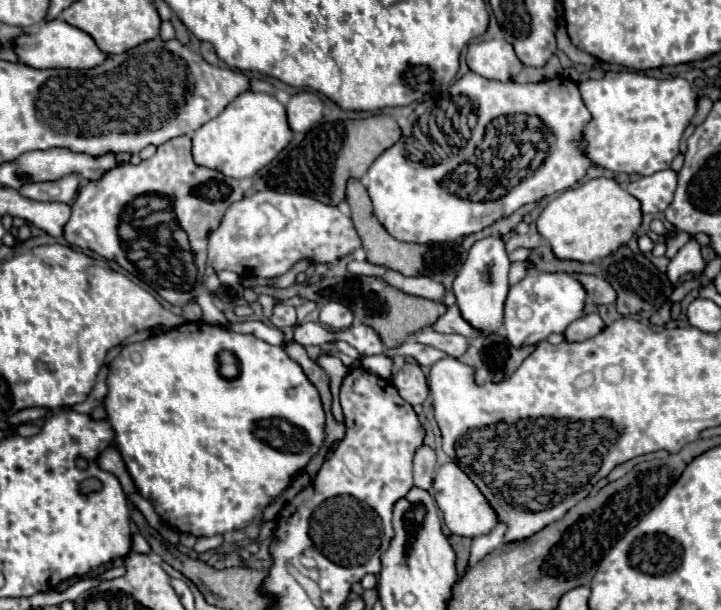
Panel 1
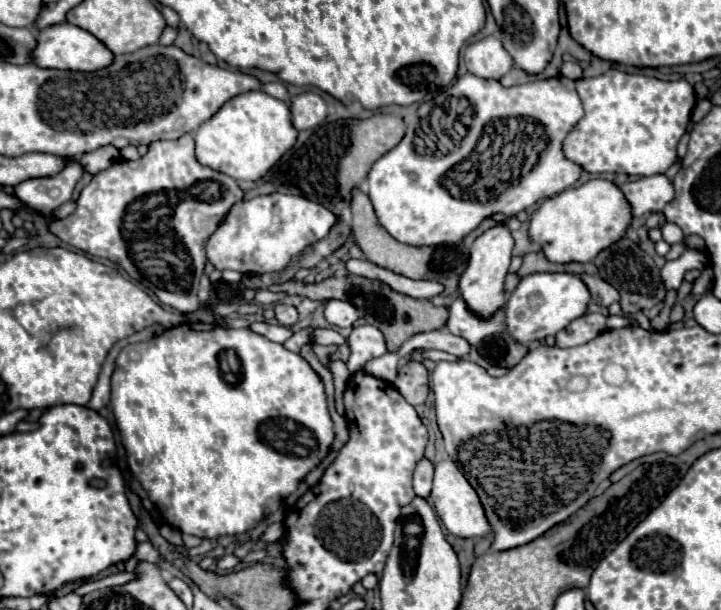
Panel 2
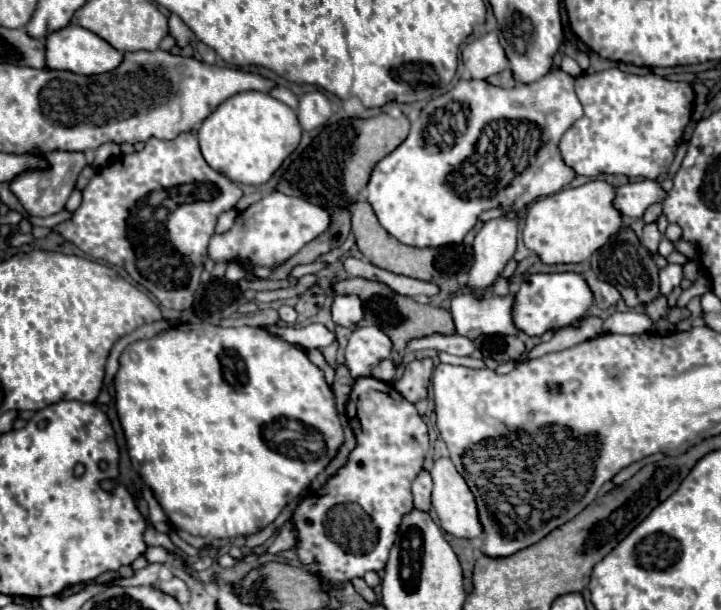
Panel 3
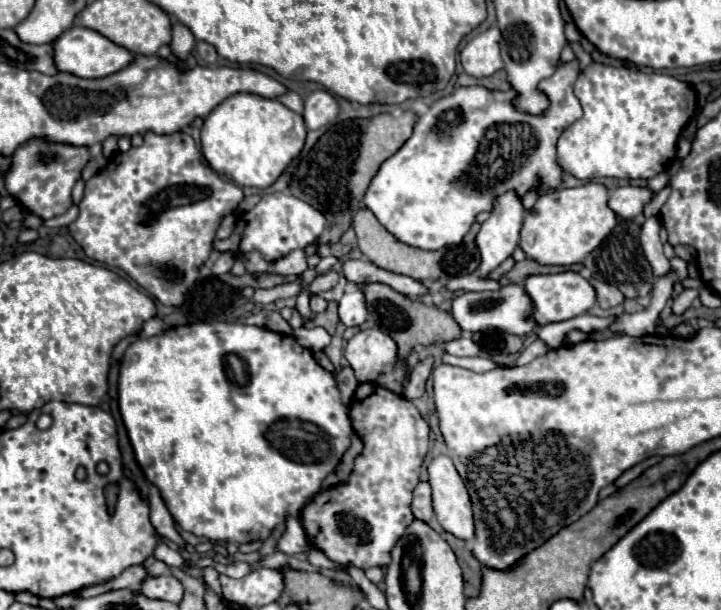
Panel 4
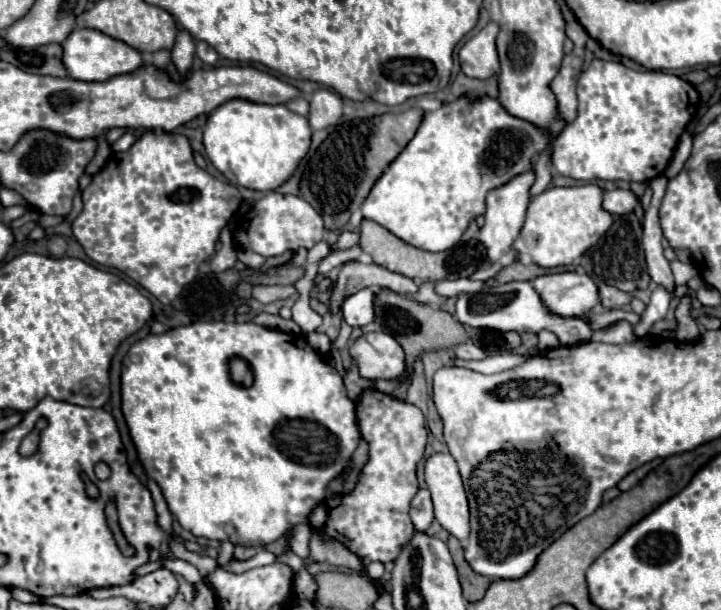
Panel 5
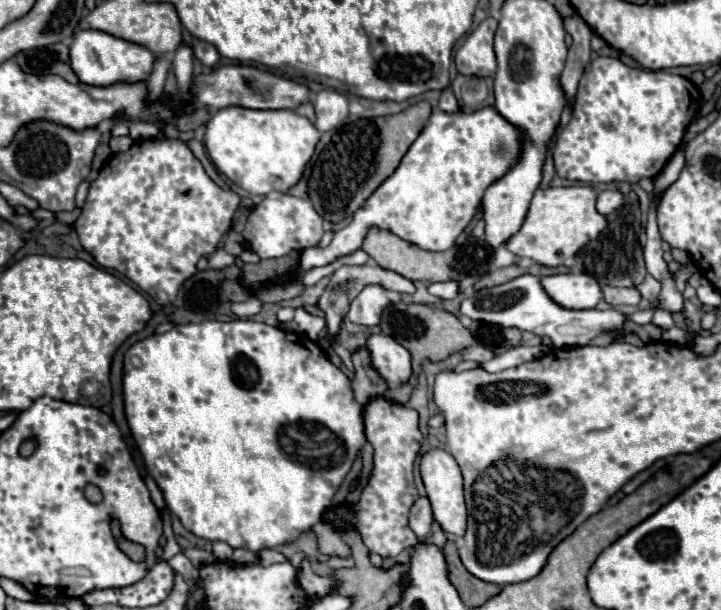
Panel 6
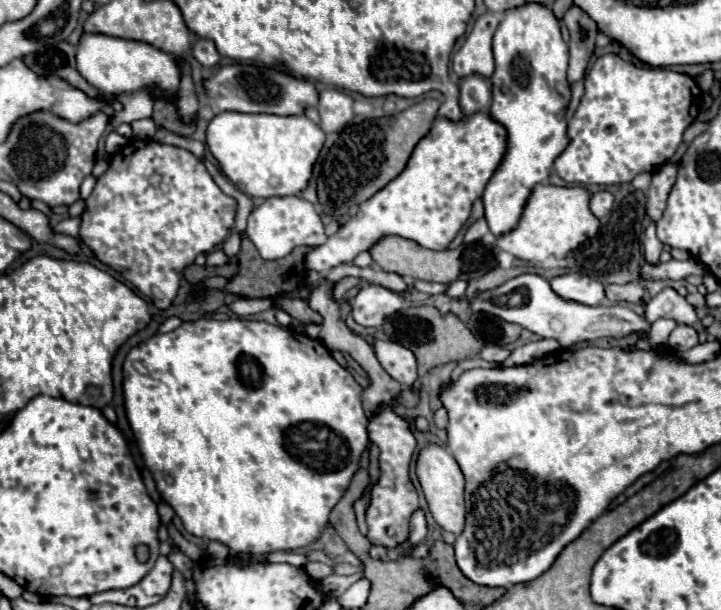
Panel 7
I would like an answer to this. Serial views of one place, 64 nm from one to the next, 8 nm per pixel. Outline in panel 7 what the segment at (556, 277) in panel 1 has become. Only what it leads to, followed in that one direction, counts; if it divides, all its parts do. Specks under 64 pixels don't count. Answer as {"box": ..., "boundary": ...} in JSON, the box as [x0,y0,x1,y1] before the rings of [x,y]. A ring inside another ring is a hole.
{"box":[550,272,604,306],"boundary":[[[569,272],[550,280],[552,290],[564,300],[572,300],[586,306],[598,306],[604,300],[604,286],[588,274]]]}

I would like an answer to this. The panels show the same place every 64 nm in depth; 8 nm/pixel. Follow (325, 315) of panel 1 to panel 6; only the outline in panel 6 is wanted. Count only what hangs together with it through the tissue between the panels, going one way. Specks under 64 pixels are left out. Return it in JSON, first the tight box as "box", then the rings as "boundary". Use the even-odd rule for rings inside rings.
{"box":[346,286,394,326],"boundary":[[[366,286],[350,304],[346,318],[354,324],[362,326],[376,326],[380,322],[380,314],[386,306],[394,300],[392,292],[384,290],[382,286]]]}

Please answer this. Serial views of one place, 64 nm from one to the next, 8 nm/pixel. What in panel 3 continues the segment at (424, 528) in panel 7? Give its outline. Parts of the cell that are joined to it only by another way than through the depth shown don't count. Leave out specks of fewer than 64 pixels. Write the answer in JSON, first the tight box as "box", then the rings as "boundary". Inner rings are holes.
{"box":[412,468,432,510],"boundary":[[[422,468],[412,484],[412,494],[414,494],[414,506],[420,510],[430,510],[430,492],[432,492],[432,478],[426,468]]]}

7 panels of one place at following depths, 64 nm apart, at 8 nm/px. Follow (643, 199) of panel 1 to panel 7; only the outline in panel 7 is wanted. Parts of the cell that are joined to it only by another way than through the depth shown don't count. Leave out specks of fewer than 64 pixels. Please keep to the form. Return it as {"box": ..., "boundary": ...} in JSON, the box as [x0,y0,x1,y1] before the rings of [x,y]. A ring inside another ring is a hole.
{"box":[590,190,614,218],"boundary":[[[606,190],[596,192],[596,194],[592,196],[592,200],[590,200],[590,210],[592,210],[598,218],[604,218],[604,216],[612,210],[612,206],[614,206],[614,196],[612,196],[610,192],[606,192]]]}

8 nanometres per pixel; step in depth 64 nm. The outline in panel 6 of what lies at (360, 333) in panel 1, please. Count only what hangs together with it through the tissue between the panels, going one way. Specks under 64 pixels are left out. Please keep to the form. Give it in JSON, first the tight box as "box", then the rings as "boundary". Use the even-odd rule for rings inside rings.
{"box":[364,334,410,386],"boundary":[[[372,334],[368,336],[364,348],[368,348],[368,354],[372,356],[370,366],[390,386],[400,386],[410,378],[410,354],[404,346],[392,340],[392,336]]]}

